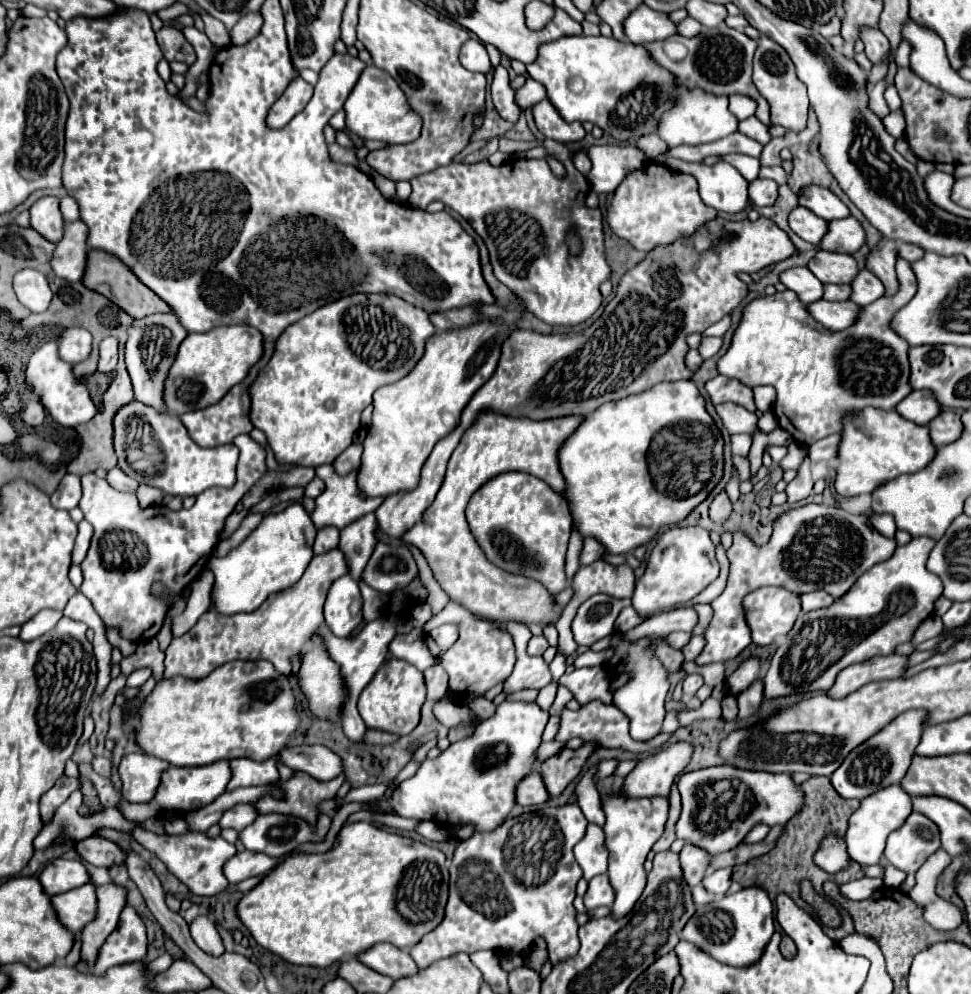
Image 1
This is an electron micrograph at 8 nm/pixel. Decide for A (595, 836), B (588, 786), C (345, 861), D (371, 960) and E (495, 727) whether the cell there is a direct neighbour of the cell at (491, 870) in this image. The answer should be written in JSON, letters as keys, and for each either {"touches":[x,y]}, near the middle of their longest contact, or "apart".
{"A":{"touches":[574,854]},"B":{"touches":[583,813]},"C":{"touches":[444,909]},"D":{"touches":[412,959]},"E":{"touches":[493,831]}}

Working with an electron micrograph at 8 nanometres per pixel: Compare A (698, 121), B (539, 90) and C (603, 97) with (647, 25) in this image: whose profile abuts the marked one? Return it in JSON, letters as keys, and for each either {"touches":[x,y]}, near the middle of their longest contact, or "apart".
{"A":"apart","B":"apart","C":{"touches":[634,43]}}

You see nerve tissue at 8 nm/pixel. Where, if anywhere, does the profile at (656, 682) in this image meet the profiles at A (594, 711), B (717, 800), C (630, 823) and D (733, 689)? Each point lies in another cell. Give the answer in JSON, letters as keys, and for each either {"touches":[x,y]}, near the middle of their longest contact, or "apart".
{"A":{"touches":[629,726]},"B":"apart","C":"apart","D":"apart"}

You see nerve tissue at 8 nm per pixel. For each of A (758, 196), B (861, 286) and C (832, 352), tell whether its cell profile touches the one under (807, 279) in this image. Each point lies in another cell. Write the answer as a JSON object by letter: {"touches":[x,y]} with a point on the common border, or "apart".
{"A":"apart","B":"apart","C":{"touches":[796,295]}}

